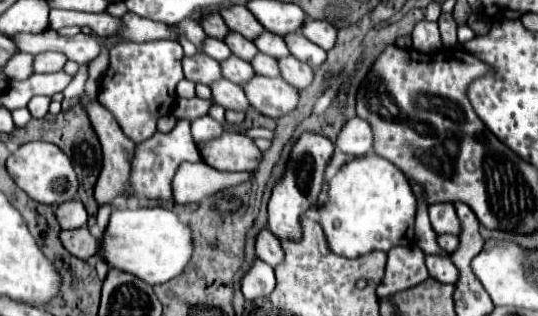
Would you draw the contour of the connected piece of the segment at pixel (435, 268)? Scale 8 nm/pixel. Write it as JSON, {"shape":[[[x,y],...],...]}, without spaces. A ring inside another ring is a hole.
{"shape":[[[426,254],[426,268],[428,268],[432,278],[436,278],[440,282],[446,282],[446,284],[448,282],[454,284],[456,278],[458,278],[456,266],[448,258],[444,258],[440,254]]]}

